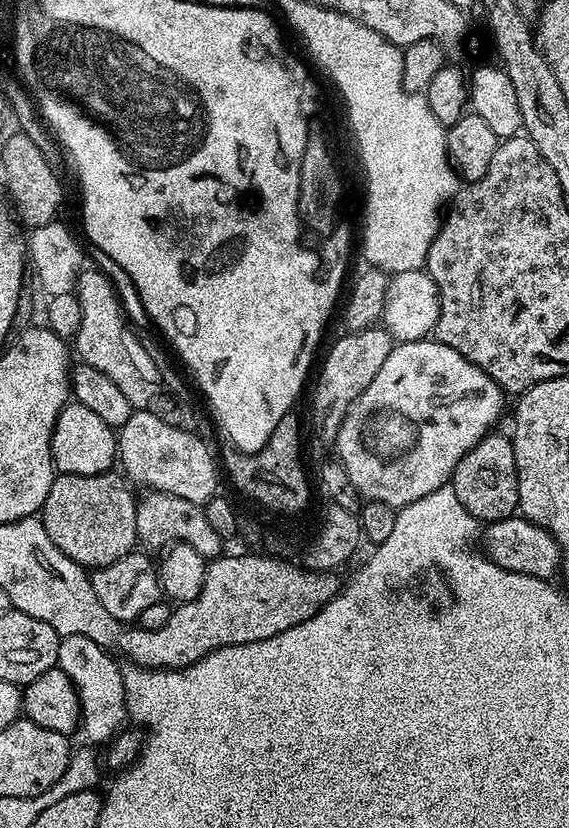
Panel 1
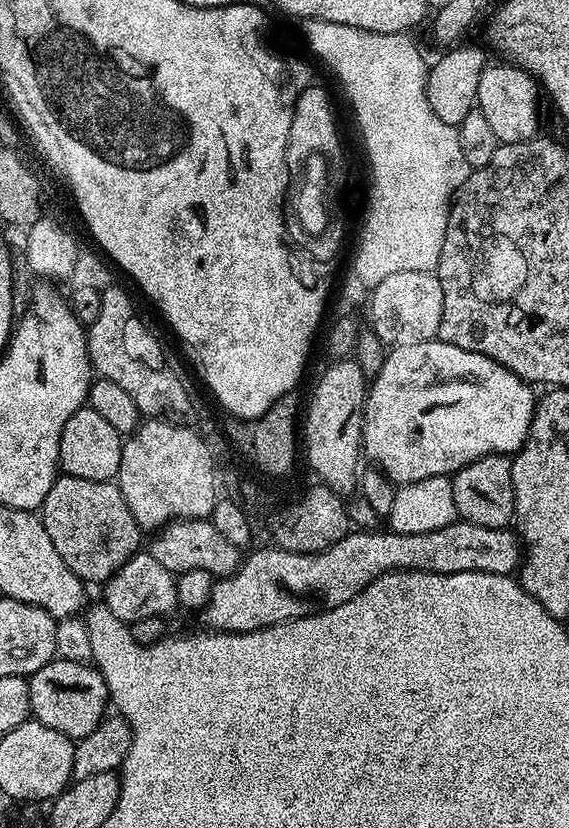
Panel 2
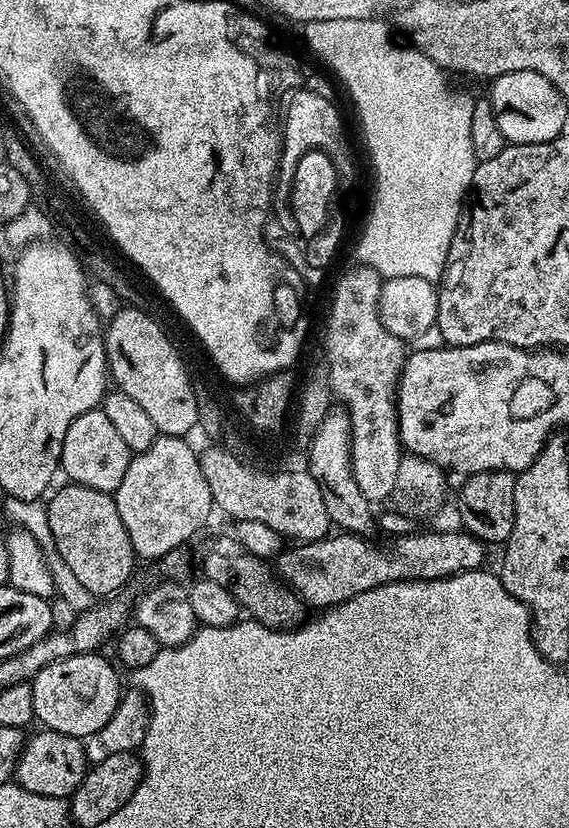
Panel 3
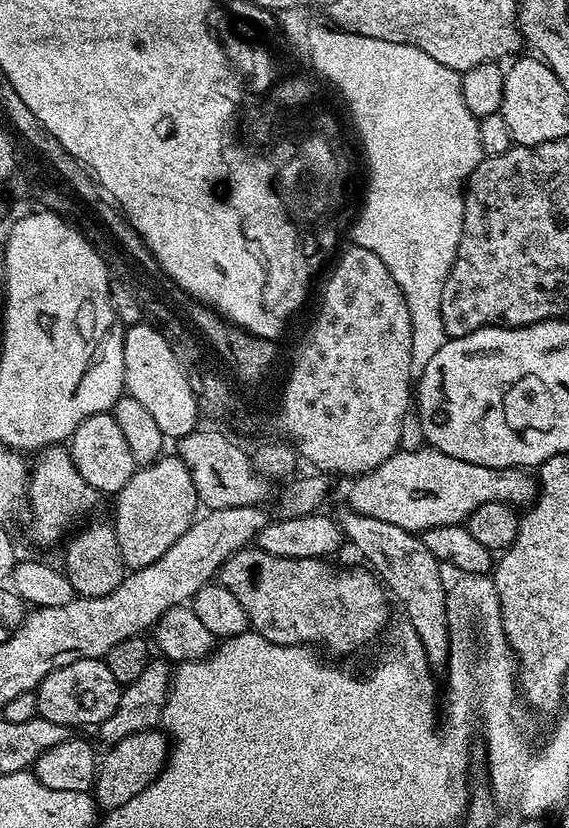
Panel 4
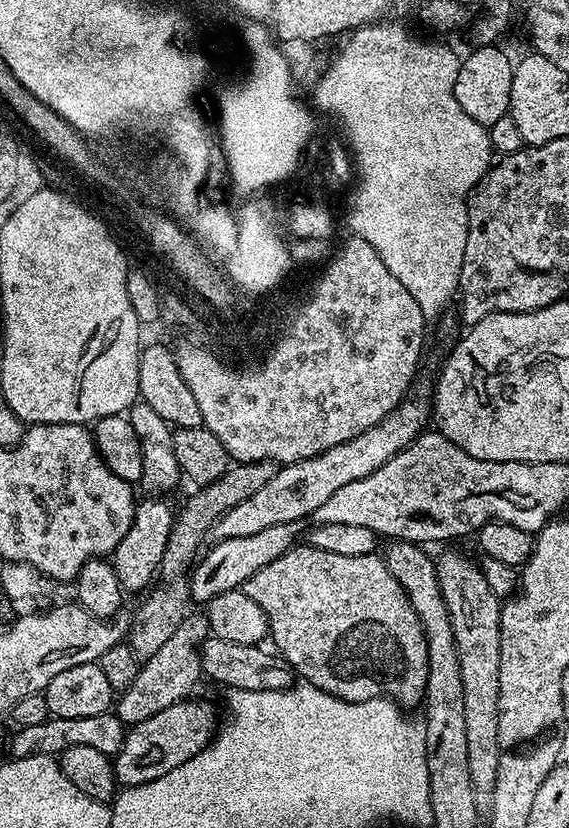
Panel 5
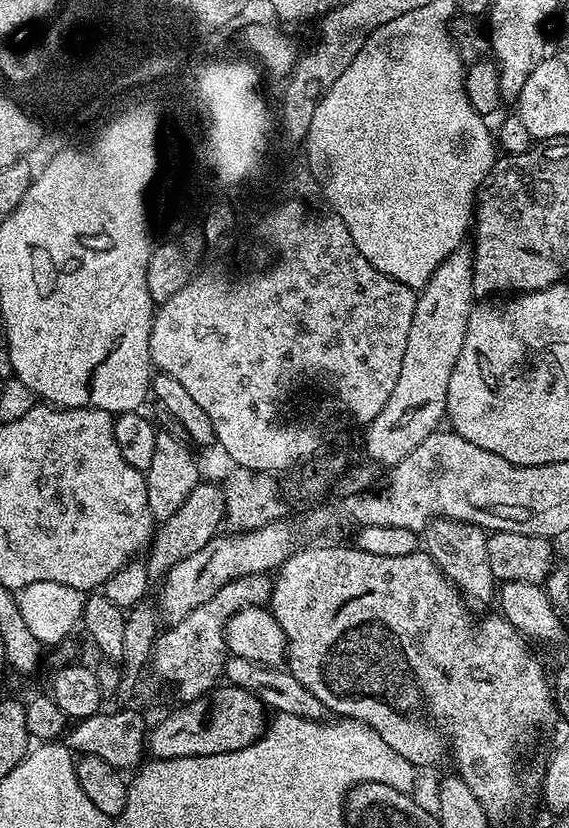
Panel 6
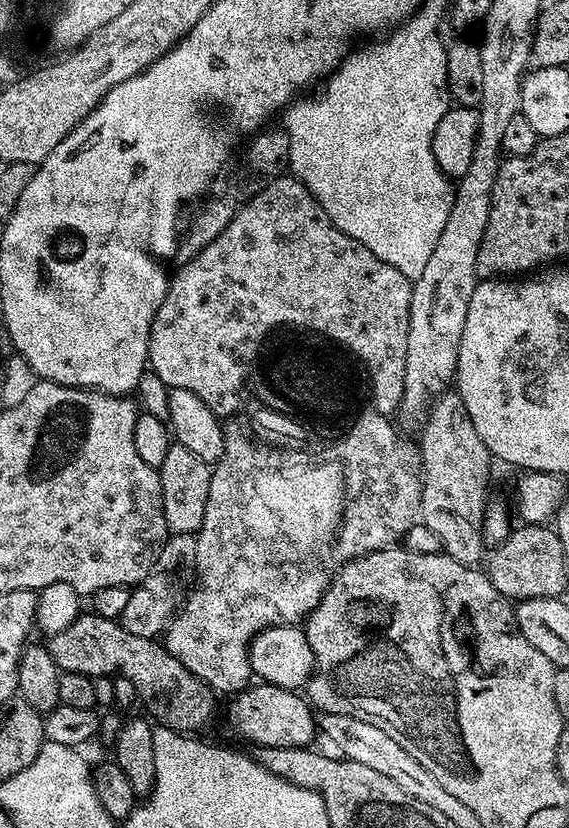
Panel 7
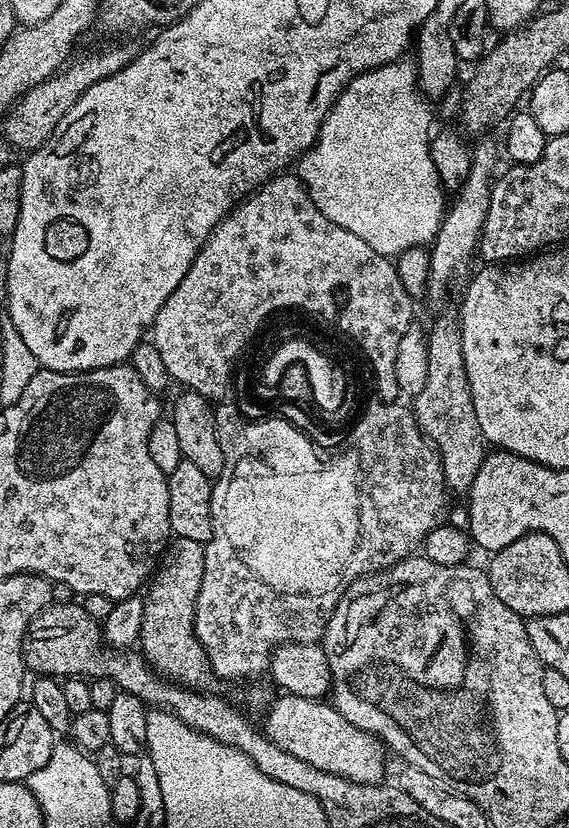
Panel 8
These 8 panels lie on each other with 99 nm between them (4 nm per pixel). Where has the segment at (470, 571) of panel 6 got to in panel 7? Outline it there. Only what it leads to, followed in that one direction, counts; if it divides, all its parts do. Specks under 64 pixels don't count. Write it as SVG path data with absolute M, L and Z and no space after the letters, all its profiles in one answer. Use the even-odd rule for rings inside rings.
M445 390L432 401L432 407L429 408L419 432L418 447L423 464L419 519L426 526L430 526L434 534L438 534L440 547L450 558L463 564L479 565L486 556L484 535L480 527L486 507L484 495L488 492L488 463L493 463L494 457L486 442L482 442L478 430L474 430L474 422L470 422L470 414L466 414L466 406L459 392L455 390Z

